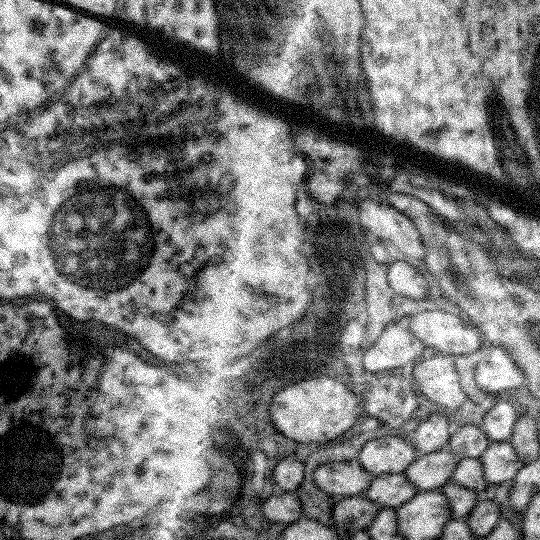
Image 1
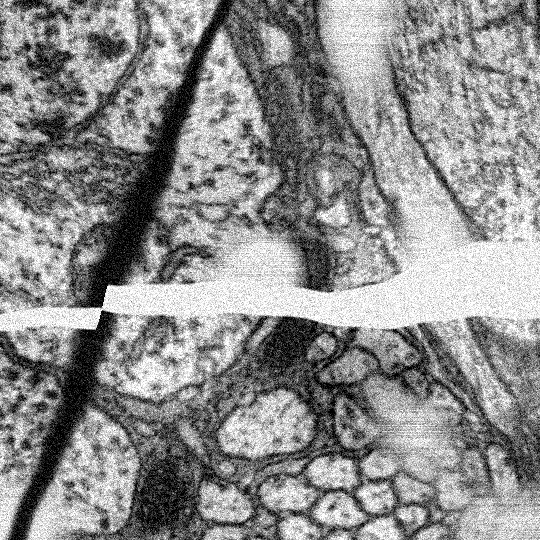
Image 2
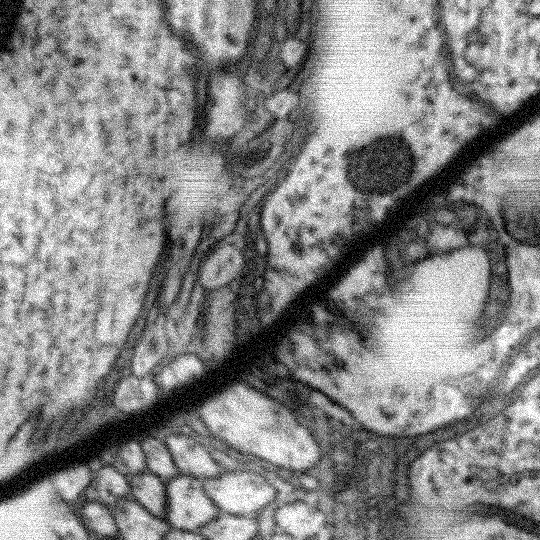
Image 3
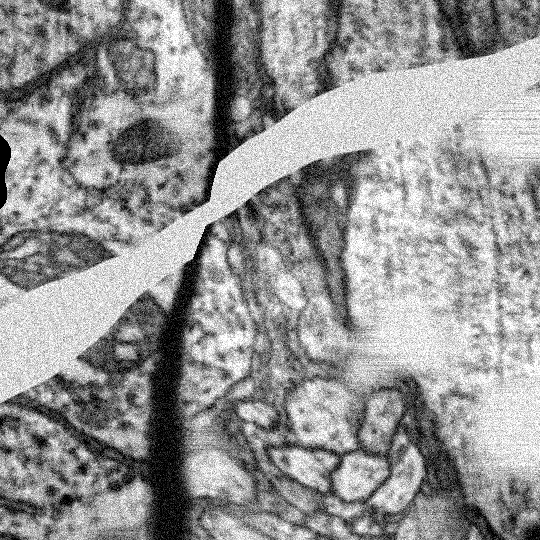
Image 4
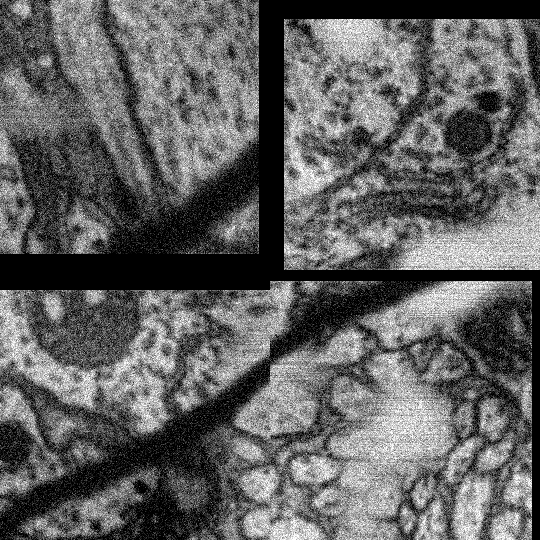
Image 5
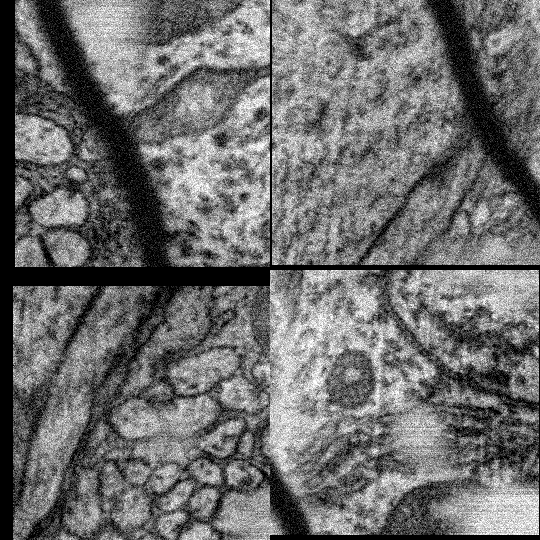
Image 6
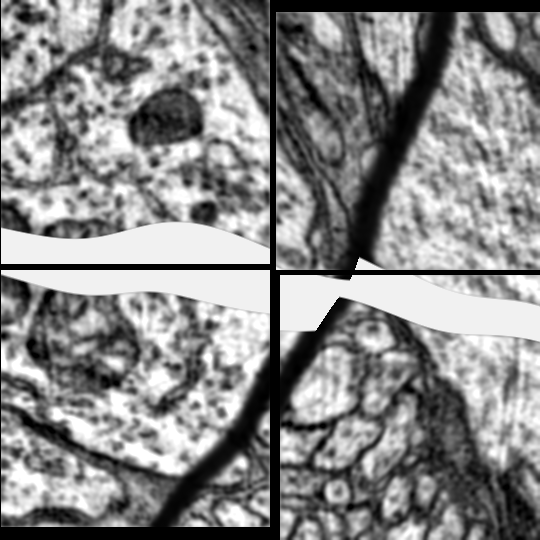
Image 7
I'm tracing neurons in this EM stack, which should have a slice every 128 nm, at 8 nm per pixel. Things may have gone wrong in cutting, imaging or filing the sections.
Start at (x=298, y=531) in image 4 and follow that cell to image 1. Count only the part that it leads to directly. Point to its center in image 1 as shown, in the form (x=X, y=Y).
(x=386, y=454)

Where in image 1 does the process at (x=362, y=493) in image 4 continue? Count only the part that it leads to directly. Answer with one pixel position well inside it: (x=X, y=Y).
(x=436, y=378)

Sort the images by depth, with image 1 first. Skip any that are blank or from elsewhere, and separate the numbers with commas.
1, 5, 2, 6, 3, 7, 4

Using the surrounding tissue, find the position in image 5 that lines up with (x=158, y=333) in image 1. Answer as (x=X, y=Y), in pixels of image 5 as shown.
(x=156, y=419)

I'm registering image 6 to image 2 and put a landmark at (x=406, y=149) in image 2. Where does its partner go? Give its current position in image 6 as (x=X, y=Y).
(x=425, y=191)

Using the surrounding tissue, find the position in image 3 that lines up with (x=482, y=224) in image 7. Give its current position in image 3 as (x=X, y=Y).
(x=66, y=271)

